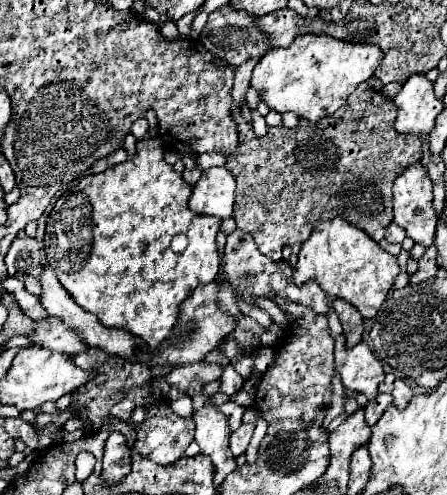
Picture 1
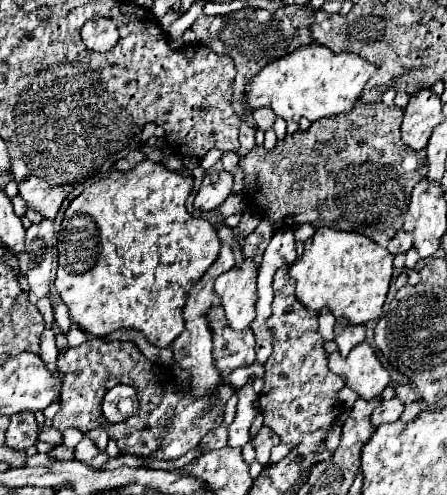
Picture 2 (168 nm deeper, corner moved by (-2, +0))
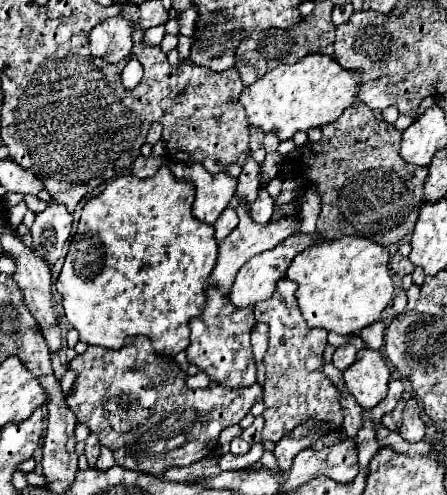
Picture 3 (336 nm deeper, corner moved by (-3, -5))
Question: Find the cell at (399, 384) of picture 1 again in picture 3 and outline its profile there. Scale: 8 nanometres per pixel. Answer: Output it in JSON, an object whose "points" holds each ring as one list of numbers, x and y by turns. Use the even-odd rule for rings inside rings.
{"points":[[404,410,404,422,400,426,400,436,408,442,424,440,424,422,418,410]]}

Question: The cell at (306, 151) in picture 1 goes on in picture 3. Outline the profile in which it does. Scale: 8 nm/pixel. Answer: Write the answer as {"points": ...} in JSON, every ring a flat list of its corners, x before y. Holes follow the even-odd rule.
{"points":[[356,100,344,114,322,128,320,142,308,142,302,154,296,158,296,174,308,180,322,194,322,214,318,216,318,232,324,234,326,240,338,240,342,236,360,236,368,238,380,246,400,244,412,230,422,206,422,192,428,168,412,166,400,158,400,132,386,124,380,112,374,112,364,102]]}

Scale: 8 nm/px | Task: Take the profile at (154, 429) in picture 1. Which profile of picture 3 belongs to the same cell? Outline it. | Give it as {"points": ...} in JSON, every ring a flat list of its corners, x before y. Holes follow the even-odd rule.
{"points":[[144,336,128,338,120,350,90,346,68,366,78,372,72,386,74,392,66,398,66,404,76,414,78,422,86,422,100,438,100,444,112,452,122,446,122,460,116,460,116,464,154,476,164,474,172,466,190,466,210,456,210,452,216,448,220,432,230,424,238,424,250,412,250,408,262,400,264,392,262,384,258,382,250,388,238,390,218,384,204,390,192,390,186,386,188,374,180,370,178,362,170,356,156,354,152,342],[130,400,150,402,146,418,136,428,126,432,102,432,104,426,112,426,110,410,120,410,120,404]]}

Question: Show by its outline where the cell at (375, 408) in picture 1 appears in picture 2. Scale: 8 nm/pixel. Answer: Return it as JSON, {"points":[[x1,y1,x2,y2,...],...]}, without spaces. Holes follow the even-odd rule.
{"points":[[389,399,389,401,383,401,375,409,375,413,371,415,371,423,375,427,379,427,381,423,393,423,393,421,397,421,401,417,401,413,403,413,403,401]]}

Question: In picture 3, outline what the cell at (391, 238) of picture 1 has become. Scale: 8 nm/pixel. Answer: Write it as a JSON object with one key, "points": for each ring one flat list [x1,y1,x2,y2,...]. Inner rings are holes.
{"points":[[402,244,394,256,390,258,390,268,394,274,398,276,406,276,406,274,412,274,414,272,414,264,408,260,408,254,410,254,410,244]]}

